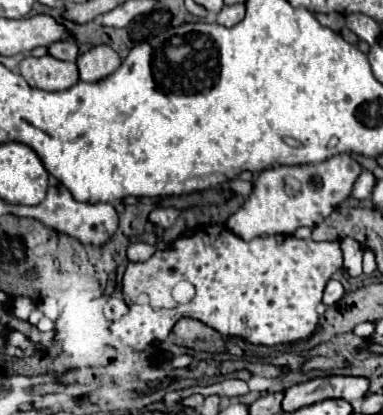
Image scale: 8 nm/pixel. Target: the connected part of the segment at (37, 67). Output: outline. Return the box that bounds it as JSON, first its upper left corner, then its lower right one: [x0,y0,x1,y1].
[19,54,79,92]

